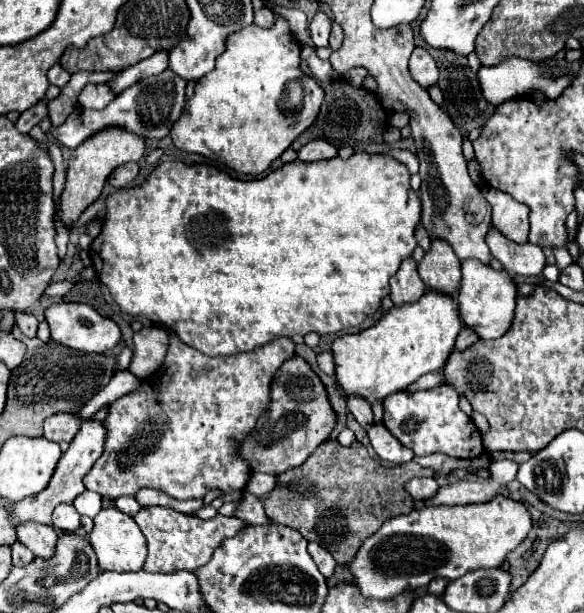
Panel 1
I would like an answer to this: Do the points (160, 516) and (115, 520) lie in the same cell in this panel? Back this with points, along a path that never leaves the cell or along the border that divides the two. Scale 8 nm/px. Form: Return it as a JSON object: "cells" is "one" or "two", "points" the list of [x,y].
{"cells":"two","points":[[134,518],[147,541],[147,557],[143,570]]}

